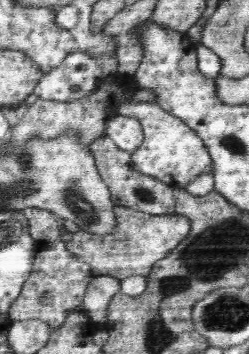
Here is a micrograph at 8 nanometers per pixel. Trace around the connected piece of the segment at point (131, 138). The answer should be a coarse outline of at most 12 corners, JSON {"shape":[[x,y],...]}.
{"shape":[[115,115],[106,135],[134,154],[142,146],[142,124],[135,116]]}

